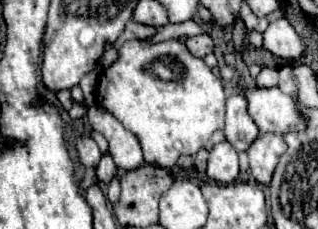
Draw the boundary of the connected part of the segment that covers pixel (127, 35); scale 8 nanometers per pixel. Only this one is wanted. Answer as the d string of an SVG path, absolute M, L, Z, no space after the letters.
M127 21L125 25L125 31L119 35L119 39L115 43L111 43L111 47L117 47L119 43L123 41L129 41L129 39L143 39L143 37L153 37L157 29L153 27L147 27L147 25L139 25L135 21Z

